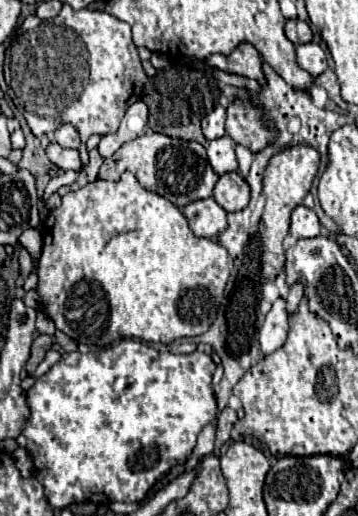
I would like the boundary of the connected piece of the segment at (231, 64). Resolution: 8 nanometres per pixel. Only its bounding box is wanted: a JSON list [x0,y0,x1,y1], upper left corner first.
[205,42,265,84]

